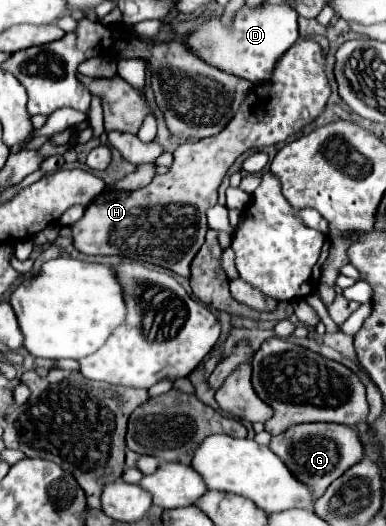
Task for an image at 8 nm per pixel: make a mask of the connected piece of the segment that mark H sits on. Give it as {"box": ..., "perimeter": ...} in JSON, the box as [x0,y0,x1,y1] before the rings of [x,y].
{"box":[71,39,331,277],"perimeter":[[[303,39],[301,43],[295,43],[291,49],[287,49],[281,59],[277,61],[271,79],[257,83],[247,93],[241,109],[235,113],[235,117],[227,123],[227,127],[213,137],[195,141],[195,143],[183,143],[173,153],[173,165],[165,175],[155,175],[153,181],[137,191],[117,191],[117,189],[105,189],[101,195],[97,195],[85,209],[85,215],[71,225],[73,231],[73,243],[75,249],[85,255],[117,255],[127,257],[143,263],[153,263],[159,267],[165,267],[181,277],[189,277],[189,265],[195,257],[195,253],[205,243],[207,233],[207,209],[217,203],[217,189],[227,175],[229,167],[237,161],[239,155],[251,149],[265,149],[269,145],[287,141],[295,133],[299,133],[305,125],[313,123],[327,107],[331,95],[331,85],[325,75],[325,53],[321,45],[313,39]]]}

